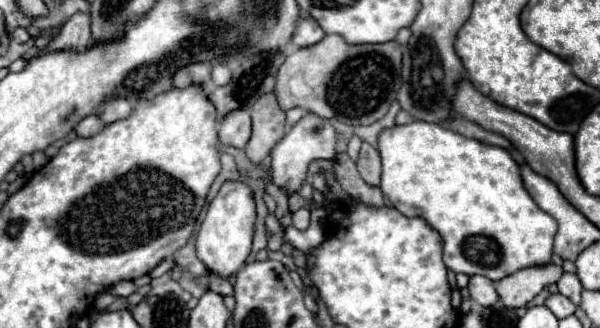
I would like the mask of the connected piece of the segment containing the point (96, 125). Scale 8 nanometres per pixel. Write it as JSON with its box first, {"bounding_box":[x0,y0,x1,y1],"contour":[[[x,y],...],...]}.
{"bounding_box":[77,116,107,136],"contour":[[[87,116],[87,118],[83,118],[83,122],[79,122],[79,126],[77,126],[77,136],[95,136],[95,134],[99,134],[103,128],[105,128],[107,124],[99,118],[99,116]]]}

